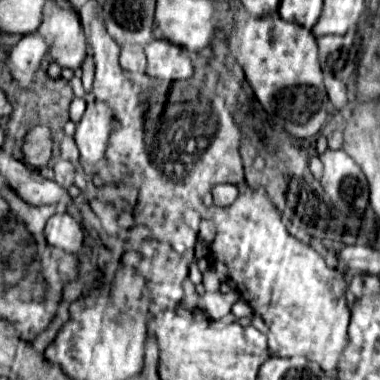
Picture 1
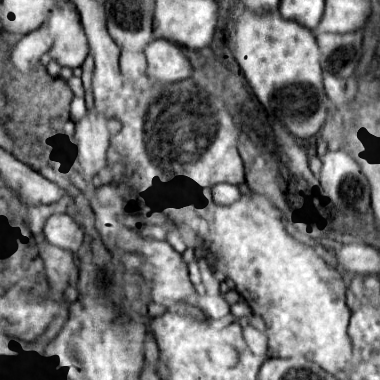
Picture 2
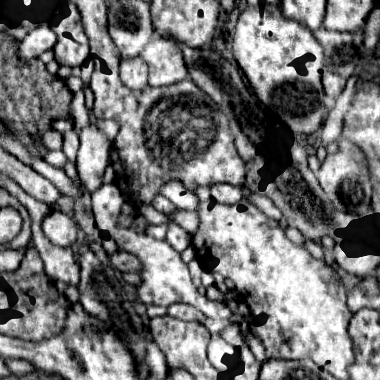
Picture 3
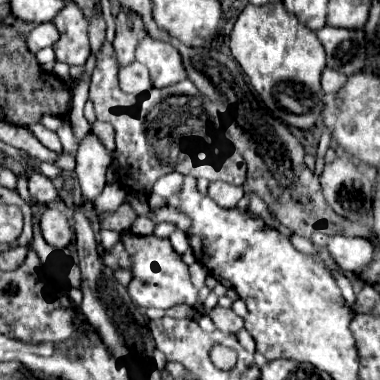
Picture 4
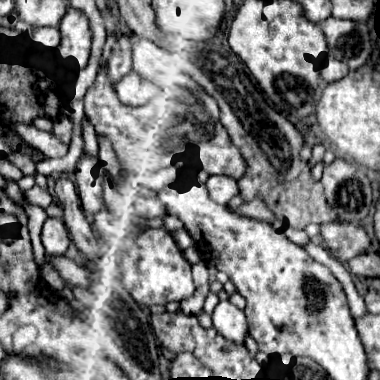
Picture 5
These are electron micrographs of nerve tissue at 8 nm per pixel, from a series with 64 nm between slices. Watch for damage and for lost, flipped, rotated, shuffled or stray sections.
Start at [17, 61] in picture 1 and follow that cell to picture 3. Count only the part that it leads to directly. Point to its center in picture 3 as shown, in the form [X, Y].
[40, 40]

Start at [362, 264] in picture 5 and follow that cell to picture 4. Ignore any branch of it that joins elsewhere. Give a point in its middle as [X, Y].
[379, 271]

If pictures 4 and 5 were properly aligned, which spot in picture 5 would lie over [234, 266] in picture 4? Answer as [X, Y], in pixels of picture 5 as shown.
[235, 260]

